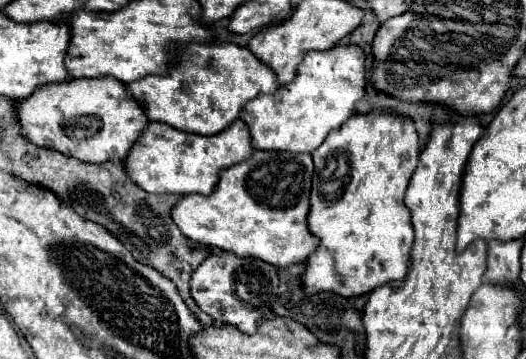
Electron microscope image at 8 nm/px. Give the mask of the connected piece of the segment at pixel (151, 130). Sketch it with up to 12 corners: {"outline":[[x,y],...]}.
{"outline":[[151,121],[125,159],[149,193],[209,195],[253,157],[245,121],[205,137]]}

